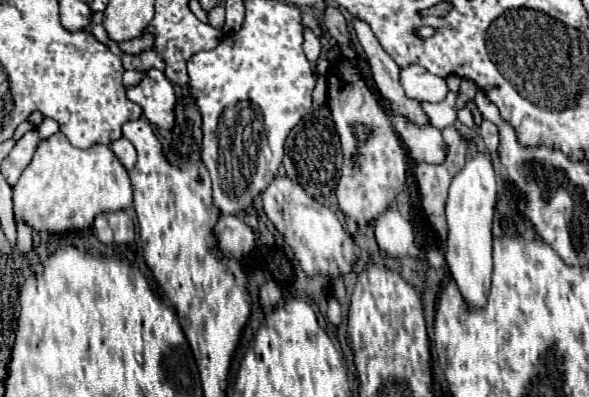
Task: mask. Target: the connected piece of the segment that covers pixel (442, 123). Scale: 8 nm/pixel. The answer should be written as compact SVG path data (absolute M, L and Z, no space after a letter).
M448 91L446 99L440 103L422 103L422 109L426 111L430 125L434 125L436 129L444 129L448 125L454 125L456 121L456 97L458 93Z

